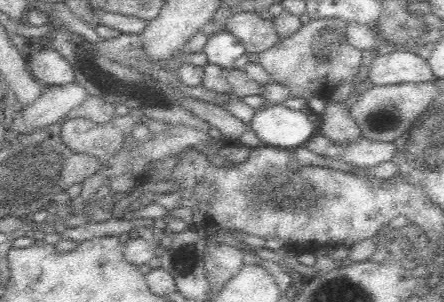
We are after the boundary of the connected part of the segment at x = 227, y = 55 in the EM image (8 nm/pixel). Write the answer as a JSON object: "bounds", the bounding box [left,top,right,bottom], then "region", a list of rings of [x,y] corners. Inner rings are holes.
{"bounds":[203,29,245,69],"region":[[[223,29],[208,38],[203,52],[206,54],[206,62],[224,69],[231,68],[233,62],[245,53],[245,48],[235,36]]]}

